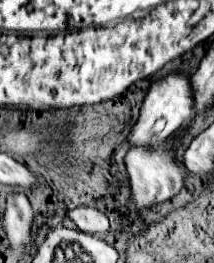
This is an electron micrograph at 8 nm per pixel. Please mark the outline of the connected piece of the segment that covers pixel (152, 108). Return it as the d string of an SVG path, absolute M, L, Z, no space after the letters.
M171 74L165 76L163 80L155 82L143 104L141 104L141 112L137 122L133 124L129 136L127 136L127 144L129 148L147 148L147 150L157 150L165 144L165 140L175 134L179 130L181 124L185 124L185 120L189 120L193 116L193 100L191 100L191 86L189 86L189 78L183 74Z

